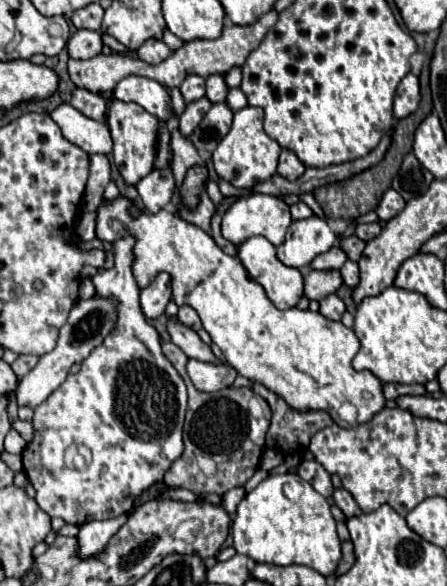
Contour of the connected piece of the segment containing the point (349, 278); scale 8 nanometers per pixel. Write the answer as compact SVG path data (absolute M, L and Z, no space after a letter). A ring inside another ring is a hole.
M348 260L348 262L340 268L340 274L342 274L342 280L344 280L346 286L354 288L354 286L358 284L358 264L356 264L356 262Z

